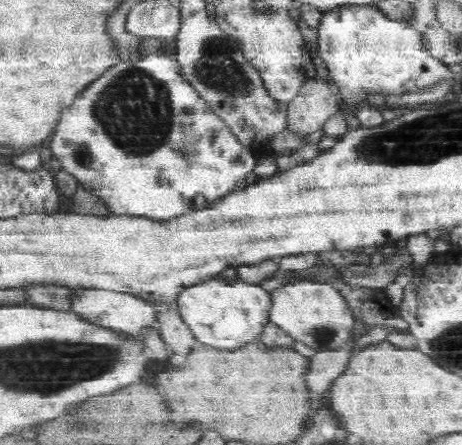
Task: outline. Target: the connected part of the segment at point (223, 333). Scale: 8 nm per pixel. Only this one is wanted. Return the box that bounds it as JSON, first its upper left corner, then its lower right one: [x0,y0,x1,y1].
[176,275,274,349]

